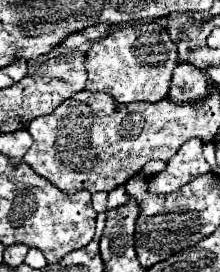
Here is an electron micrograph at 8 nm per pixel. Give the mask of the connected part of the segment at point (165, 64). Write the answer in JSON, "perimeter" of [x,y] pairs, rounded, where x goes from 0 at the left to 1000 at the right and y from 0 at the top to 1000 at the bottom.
{"perimeter":[[[709,81],[582,96],[436,147],[391,184],[391,331],[482,338],[527,375],[727,375],[764,360],[773,287],[818,235],[800,162],[773,147],[764,110]]]}

